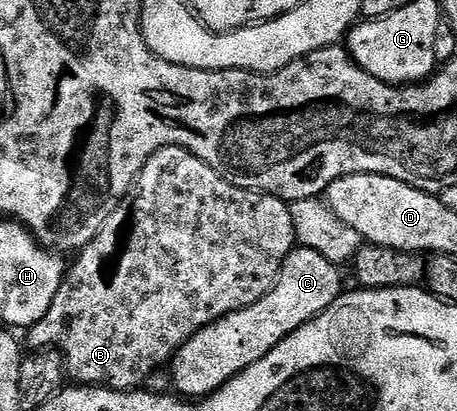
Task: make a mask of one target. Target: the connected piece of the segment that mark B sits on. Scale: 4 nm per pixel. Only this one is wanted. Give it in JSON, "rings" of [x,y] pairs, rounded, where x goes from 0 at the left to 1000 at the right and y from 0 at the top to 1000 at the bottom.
{"rings":[[[354,358],[324,382],[319,399],[293,433],[293,448],[284,453],[282,470],[260,489],[249,516],[232,530],[219,567],[210,567],[199,591],[168,613],[164,630],[171,633],[151,642],[144,679],[131,693],[131,708],[123,713],[114,742],[105,742],[105,762],[96,762],[96,771],[88,771],[88,781],[79,781],[79,791],[63,798],[68,847],[125,854],[136,869],[136,881],[144,886],[147,915],[155,925],[162,920],[164,934],[190,942],[243,942],[249,951],[289,951],[309,944],[317,934],[311,929],[344,893],[361,895],[379,876],[381,861],[438,800],[446,800],[464,781],[516,752],[534,752],[569,732],[569,723],[586,715],[600,701],[600,689],[617,659],[630,616],[641,611],[646,599],[639,518],[635,496],[626,487],[525,460],[490,431],[481,431],[481,421],[473,421],[455,399],[416,377],[403,363]]]}

